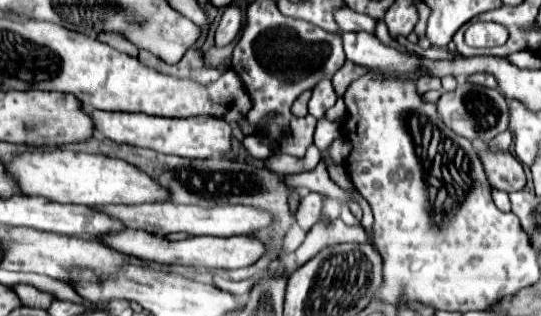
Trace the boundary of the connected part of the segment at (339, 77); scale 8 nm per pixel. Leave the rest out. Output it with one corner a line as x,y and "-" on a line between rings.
345,62
345,66
343,66
343,68
333,76
333,80
331,80
331,82
333,82
333,88
335,88
335,92
337,92
337,96
343,98
345,90
349,88
349,84
351,84
353,80
365,76
365,74
369,74
367,68
357,66
357,64
353,64
353,62

